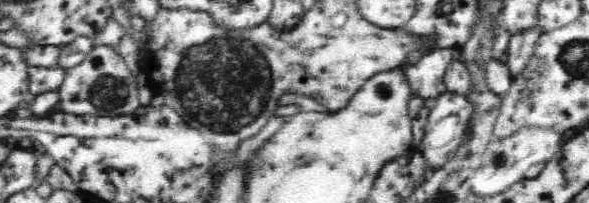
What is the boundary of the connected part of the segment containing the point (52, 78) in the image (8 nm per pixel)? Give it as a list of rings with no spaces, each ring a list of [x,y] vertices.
[[[47,59],[30,64],[28,73],[25,74],[27,95],[38,97],[59,91],[65,74],[65,68],[52,65]]]

